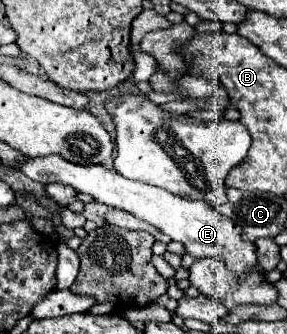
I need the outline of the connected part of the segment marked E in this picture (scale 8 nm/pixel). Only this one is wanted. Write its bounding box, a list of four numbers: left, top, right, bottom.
[21,155,265,277]

